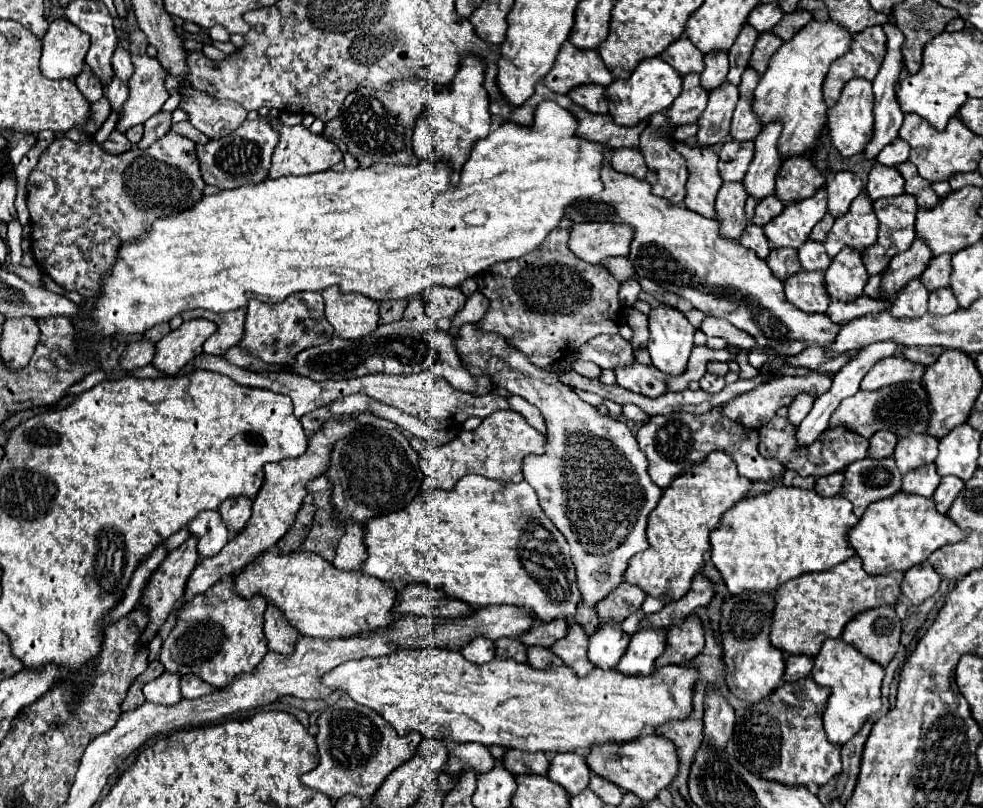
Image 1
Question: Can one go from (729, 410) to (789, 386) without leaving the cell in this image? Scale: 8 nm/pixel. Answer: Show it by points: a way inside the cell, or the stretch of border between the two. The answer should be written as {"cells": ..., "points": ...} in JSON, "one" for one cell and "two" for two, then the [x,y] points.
{"cells":"one","points":[[759,393]]}

